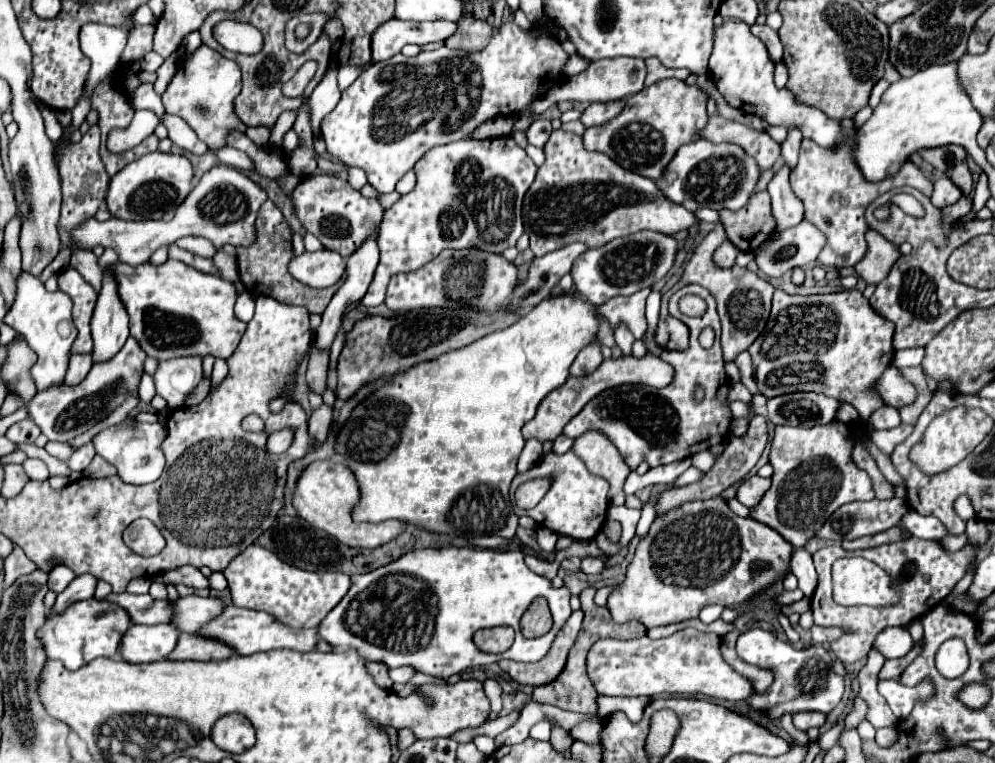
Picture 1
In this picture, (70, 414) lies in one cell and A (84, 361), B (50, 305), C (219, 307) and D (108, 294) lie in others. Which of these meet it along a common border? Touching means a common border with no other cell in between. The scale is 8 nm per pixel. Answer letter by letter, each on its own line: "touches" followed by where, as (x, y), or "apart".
A: touches (82, 379)
B: touches (50, 386)
C: touches (139, 345)
D: touches (114, 355)

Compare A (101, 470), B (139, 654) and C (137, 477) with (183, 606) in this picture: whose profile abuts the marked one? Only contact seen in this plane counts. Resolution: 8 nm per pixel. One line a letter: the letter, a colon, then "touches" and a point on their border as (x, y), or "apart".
A: apart
B: touches (176, 627)
C: apart

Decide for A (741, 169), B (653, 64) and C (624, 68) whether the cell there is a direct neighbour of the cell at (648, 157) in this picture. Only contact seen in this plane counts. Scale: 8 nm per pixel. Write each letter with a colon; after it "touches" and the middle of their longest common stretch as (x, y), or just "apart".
A: touches (673, 156)
B: touches (665, 78)
C: touches (634, 94)

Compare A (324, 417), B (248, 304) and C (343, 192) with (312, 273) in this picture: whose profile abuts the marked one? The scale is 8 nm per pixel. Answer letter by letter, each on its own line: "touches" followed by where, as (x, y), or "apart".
A: apart
B: apart
C: touches (336, 252)

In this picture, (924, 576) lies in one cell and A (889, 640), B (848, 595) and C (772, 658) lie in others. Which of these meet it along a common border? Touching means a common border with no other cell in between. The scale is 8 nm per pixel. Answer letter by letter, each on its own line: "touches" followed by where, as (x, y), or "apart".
A: touches (883, 628)
B: touches (864, 604)
C: touches (829, 650)

